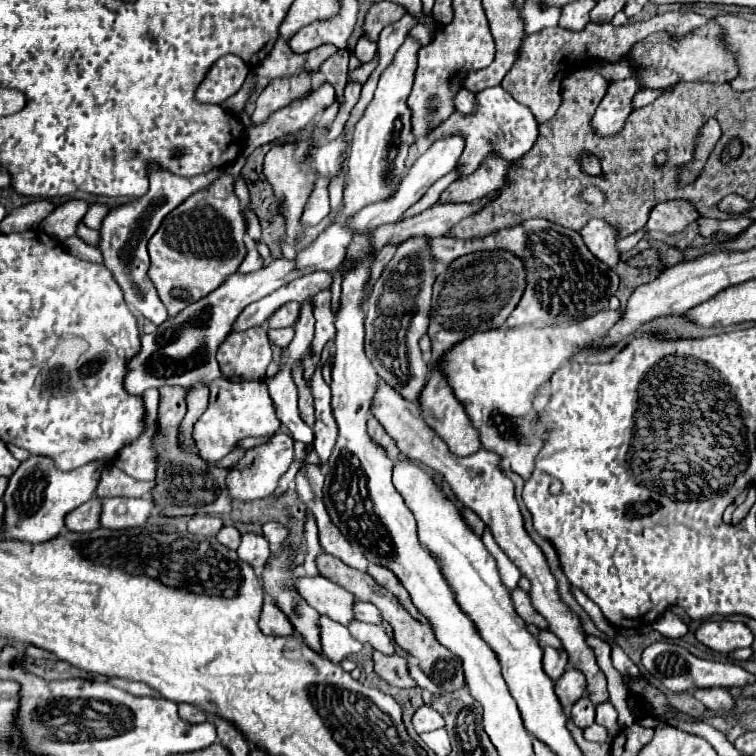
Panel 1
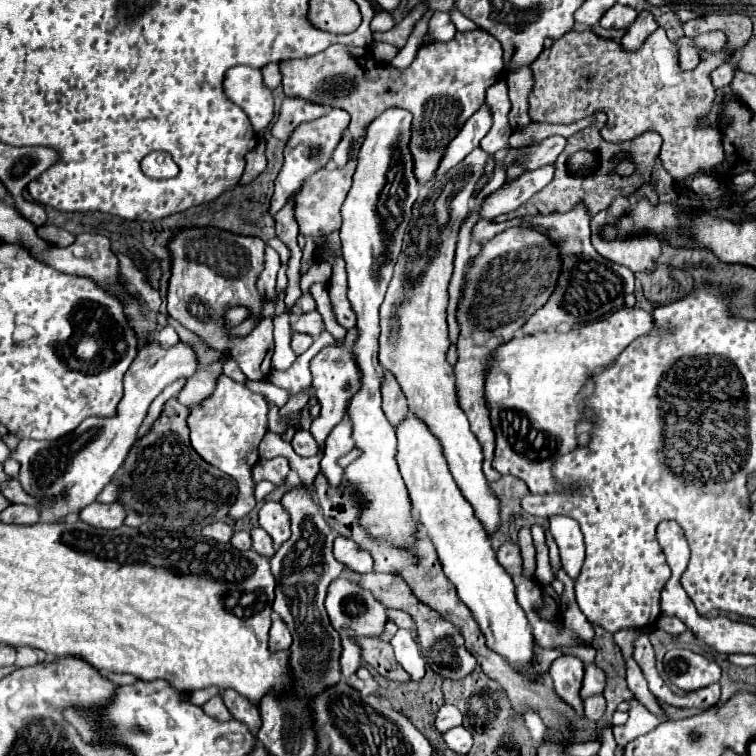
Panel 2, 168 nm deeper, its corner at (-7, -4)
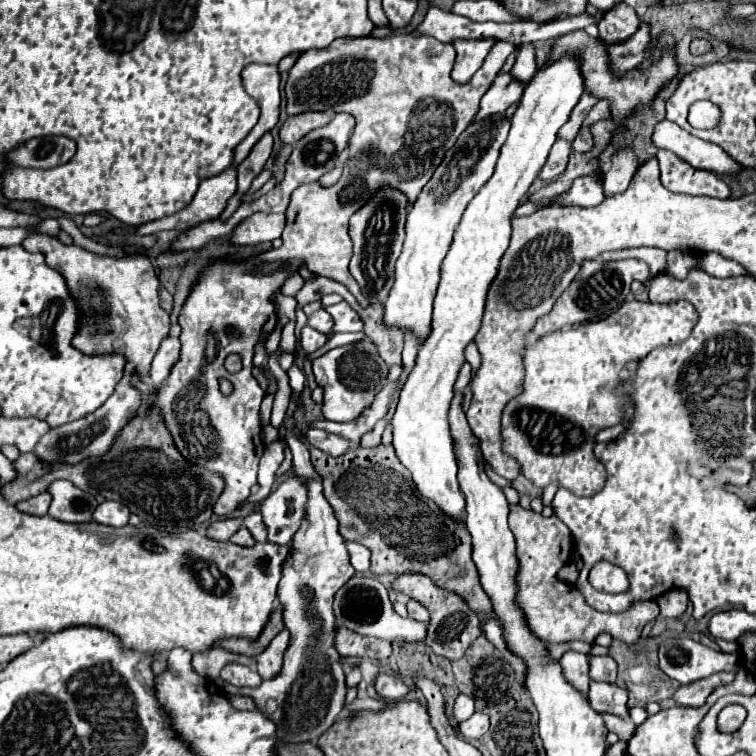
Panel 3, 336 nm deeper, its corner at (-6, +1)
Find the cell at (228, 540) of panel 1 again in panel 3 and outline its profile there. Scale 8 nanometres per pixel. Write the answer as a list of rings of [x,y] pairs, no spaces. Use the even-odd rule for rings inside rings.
[[[241,526],[241,530],[231,536],[231,542],[239,544],[239,546],[255,546],[257,544],[245,526]]]

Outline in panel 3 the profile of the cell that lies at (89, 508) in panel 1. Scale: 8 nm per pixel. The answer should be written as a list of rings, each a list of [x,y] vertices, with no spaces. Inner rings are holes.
[[[103,502],[97,506],[93,520],[105,526],[113,526],[113,528],[121,528],[127,524],[129,520],[129,510],[127,506],[123,506],[121,502]]]

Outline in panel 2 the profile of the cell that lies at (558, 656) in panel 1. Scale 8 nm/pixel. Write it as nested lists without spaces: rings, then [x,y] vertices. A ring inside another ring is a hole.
[[[562,655],[552,661],[550,677],[554,679],[556,693],[566,703],[570,703],[570,707],[574,707],[578,715],[582,715],[582,701],[578,697],[578,691],[580,691],[580,683],[584,677],[584,663],[578,657]]]

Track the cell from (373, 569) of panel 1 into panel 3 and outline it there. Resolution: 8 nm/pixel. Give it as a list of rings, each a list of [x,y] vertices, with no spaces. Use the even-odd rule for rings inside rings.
[[[381,444],[381,446],[377,446],[377,448],[355,448],[355,450],[349,450],[347,454],[339,456],[339,458],[333,458],[333,456],[321,452],[321,450],[315,450],[313,446],[309,446],[309,450],[311,450],[311,462],[313,462],[313,468],[315,468],[315,470],[321,474],[321,478],[323,478],[323,494],[325,494],[327,502],[331,504],[331,508],[333,508],[333,512],[335,512],[335,518],[339,520],[339,534],[341,534],[347,542],[359,542],[359,544],[363,544],[363,546],[367,546],[367,548],[371,550],[371,566],[373,566],[373,574],[395,574],[395,576],[399,576],[399,574],[407,574],[407,572],[427,574],[427,576],[431,576],[431,578],[435,580],[435,584],[445,586],[447,590],[451,590],[451,592],[459,594],[461,598],[465,598],[465,600],[469,602],[469,606],[471,606],[473,610],[477,610],[479,616],[481,616],[481,614],[491,614],[491,600],[487,598],[485,590],[481,588],[477,568],[475,568],[475,564],[473,564],[473,560],[471,560],[471,536],[469,536],[465,524],[459,522],[459,520],[453,520],[451,516],[447,516],[443,510],[439,510],[439,506],[437,506],[435,502],[431,502],[431,506],[429,506],[429,500],[423,498],[423,496],[419,494],[417,486],[413,484],[409,470],[399,462],[399,458],[397,458],[397,454],[395,454],[395,450],[393,450],[393,444]]]

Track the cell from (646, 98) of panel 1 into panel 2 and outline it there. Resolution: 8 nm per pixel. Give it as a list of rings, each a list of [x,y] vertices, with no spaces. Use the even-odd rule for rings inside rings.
[[[730,63],[722,64],[712,71],[710,78],[713,86],[716,89],[722,88],[732,81],[735,74],[735,69]]]

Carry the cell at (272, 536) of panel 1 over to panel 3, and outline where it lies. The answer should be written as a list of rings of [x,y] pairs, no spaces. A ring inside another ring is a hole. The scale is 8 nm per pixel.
[[[289,476],[279,482],[273,492],[261,502],[263,522],[267,526],[267,540],[273,544],[291,544],[307,510],[309,478]]]

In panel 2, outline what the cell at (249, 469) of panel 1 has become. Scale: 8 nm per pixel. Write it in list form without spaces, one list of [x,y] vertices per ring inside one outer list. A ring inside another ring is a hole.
[[[296,431],[294,439],[290,443],[300,457],[310,457],[310,455],[316,455],[316,451],[318,451],[316,441],[312,439],[312,435],[308,431]]]

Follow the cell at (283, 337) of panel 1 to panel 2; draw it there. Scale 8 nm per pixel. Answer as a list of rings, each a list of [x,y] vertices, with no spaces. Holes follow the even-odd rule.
[[[292,333],[292,341],[290,341],[290,345],[292,345],[292,351],[296,353],[296,355],[302,355],[310,345],[312,345],[312,337],[310,335],[304,335],[304,333]]]

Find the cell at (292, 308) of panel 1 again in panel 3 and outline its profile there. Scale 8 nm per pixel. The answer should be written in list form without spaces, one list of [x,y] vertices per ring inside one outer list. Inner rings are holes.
[[[323,308],[319,312],[315,312],[311,318],[309,318],[309,326],[323,332],[323,334],[331,334],[331,328],[333,328],[333,318],[331,314],[327,314]]]

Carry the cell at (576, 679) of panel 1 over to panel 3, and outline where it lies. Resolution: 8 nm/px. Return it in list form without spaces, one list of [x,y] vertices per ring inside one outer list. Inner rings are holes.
[[[591,656],[589,658],[591,664],[591,680],[597,682],[615,682],[617,678],[617,662],[611,656]]]

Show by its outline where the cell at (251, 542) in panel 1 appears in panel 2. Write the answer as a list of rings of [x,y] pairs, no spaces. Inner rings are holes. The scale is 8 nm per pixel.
[[[260,527],[258,529],[252,529],[250,531],[252,535],[252,549],[264,557],[272,557],[274,555],[274,547],[272,547],[272,539],[266,531],[262,531]]]

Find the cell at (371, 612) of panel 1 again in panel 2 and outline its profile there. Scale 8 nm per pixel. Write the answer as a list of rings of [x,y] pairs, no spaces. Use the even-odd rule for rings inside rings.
[[[388,609],[388,621],[392,621],[392,623],[396,623],[398,627],[402,627],[402,629],[414,629],[414,623],[412,623],[412,619],[404,613],[404,611],[396,611],[396,609]]]

